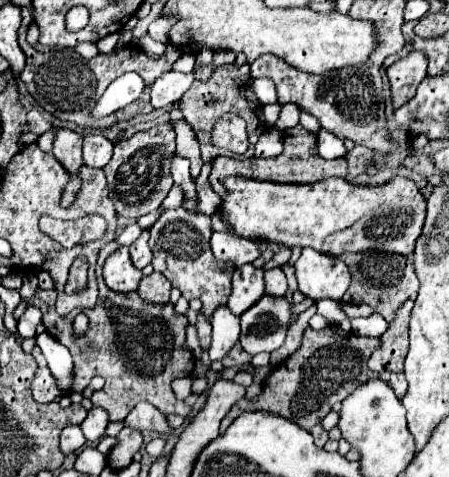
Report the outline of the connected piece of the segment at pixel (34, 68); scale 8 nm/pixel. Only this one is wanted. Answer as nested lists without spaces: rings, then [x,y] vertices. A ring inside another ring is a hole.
[[[21,26],[19,32],[17,32],[19,34],[19,46],[21,46],[23,54],[27,56],[27,64],[25,64],[25,70],[21,70],[19,80],[23,80],[23,84],[27,86],[27,92],[35,98],[35,102],[45,112],[53,114],[59,120],[69,120],[69,122],[73,122],[81,128],[111,128],[113,124],[117,124],[121,120],[131,120],[137,114],[151,112],[153,110],[153,106],[149,102],[151,82],[155,82],[155,78],[159,78],[161,74],[169,72],[173,68],[175,60],[179,60],[183,56],[183,52],[175,50],[175,46],[171,46],[171,44],[167,44],[167,50],[161,58],[151,58],[143,48],[129,44],[121,50],[113,50],[111,54],[97,54],[95,58],[85,60],[75,50],[69,50],[69,48],[51,50],[51,52],[37,52],[33,46],[27,44],[25,32],[27,32],[25,26]],[[125,72],[137,72],[143,78],[143,82],[147,84],[147,92],[141,96],[141,100],[133,102],[131,108],[117,110],[111,116],[107,116],[105,120],[93,120],[89,116],[89,110],[101,98],[101,94],[109,86],[109,82],[113,82],[115,78],[119,78]]]

